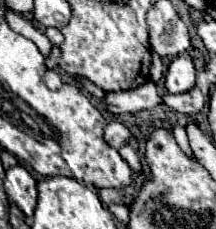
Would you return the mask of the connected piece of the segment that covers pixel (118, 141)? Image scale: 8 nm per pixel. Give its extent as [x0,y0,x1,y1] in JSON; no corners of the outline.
[104,121,130,149]

